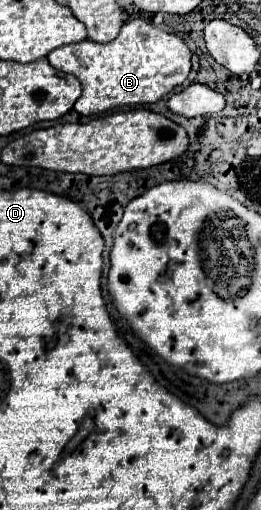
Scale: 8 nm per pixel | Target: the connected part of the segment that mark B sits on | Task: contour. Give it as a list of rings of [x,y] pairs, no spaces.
[[[136,18],[124,22],[120,34],[112,42],[98,44],[84,40],[60,46],[48,54],[48,60],[56,70],[74,74],[80,80],[82,96],[76,100],[74,110],[82,116],[92,116],[120,106],[158,102],[188,78],[190,56],[192,54],[182,38]]]

